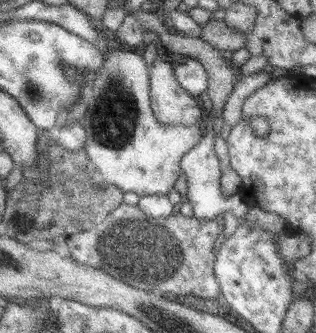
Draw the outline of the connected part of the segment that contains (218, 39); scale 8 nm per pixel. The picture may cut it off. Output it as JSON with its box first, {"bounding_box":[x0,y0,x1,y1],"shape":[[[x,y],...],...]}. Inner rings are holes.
{"bounding_box":[197,19,246,51],"shape":[[[210,19],[198,30],[197,36],[218,51],[236,51],[246,44],[246,34],[230,28],[223,20]]]}

